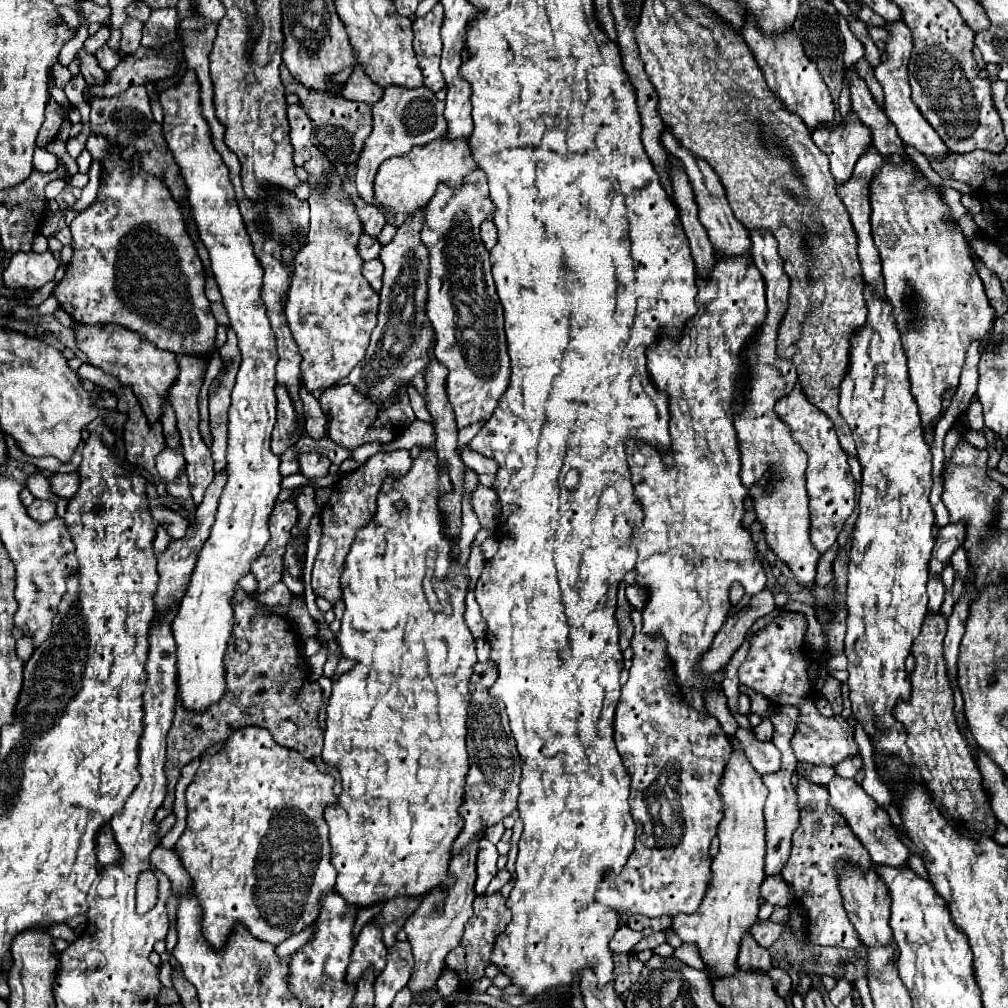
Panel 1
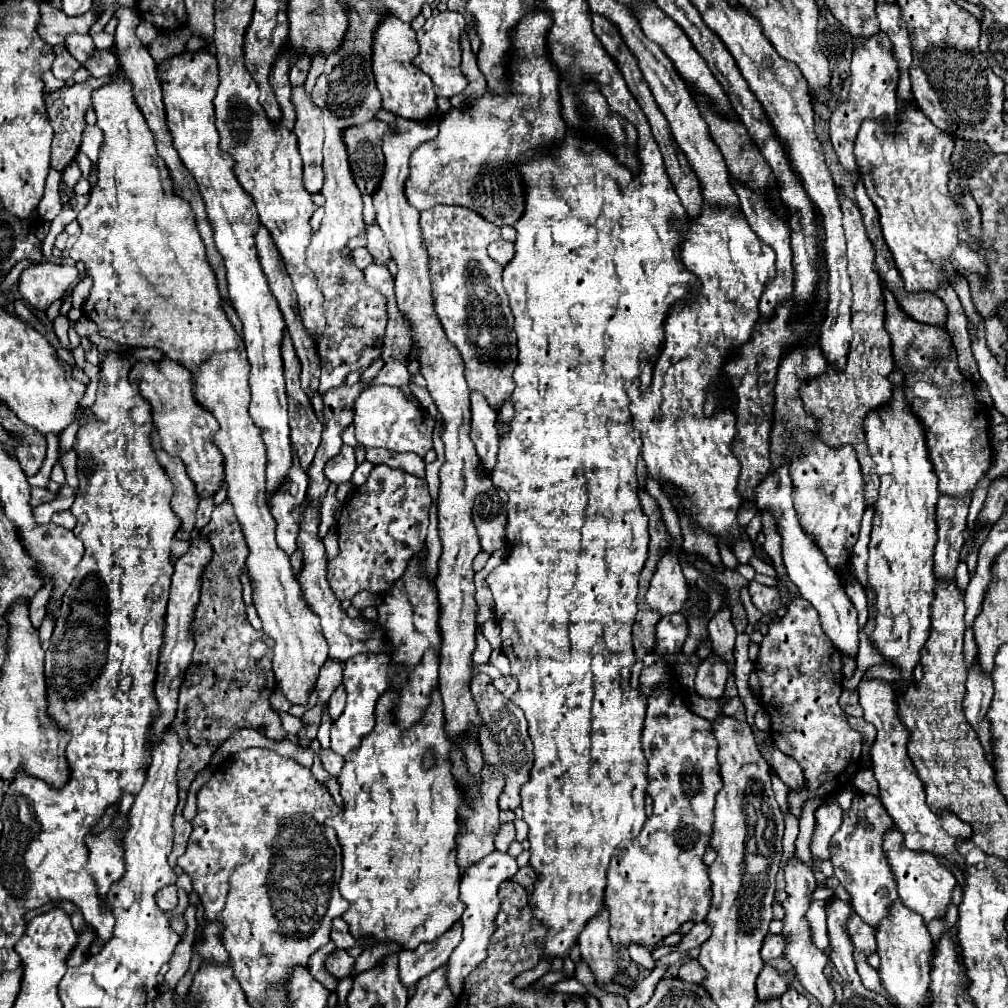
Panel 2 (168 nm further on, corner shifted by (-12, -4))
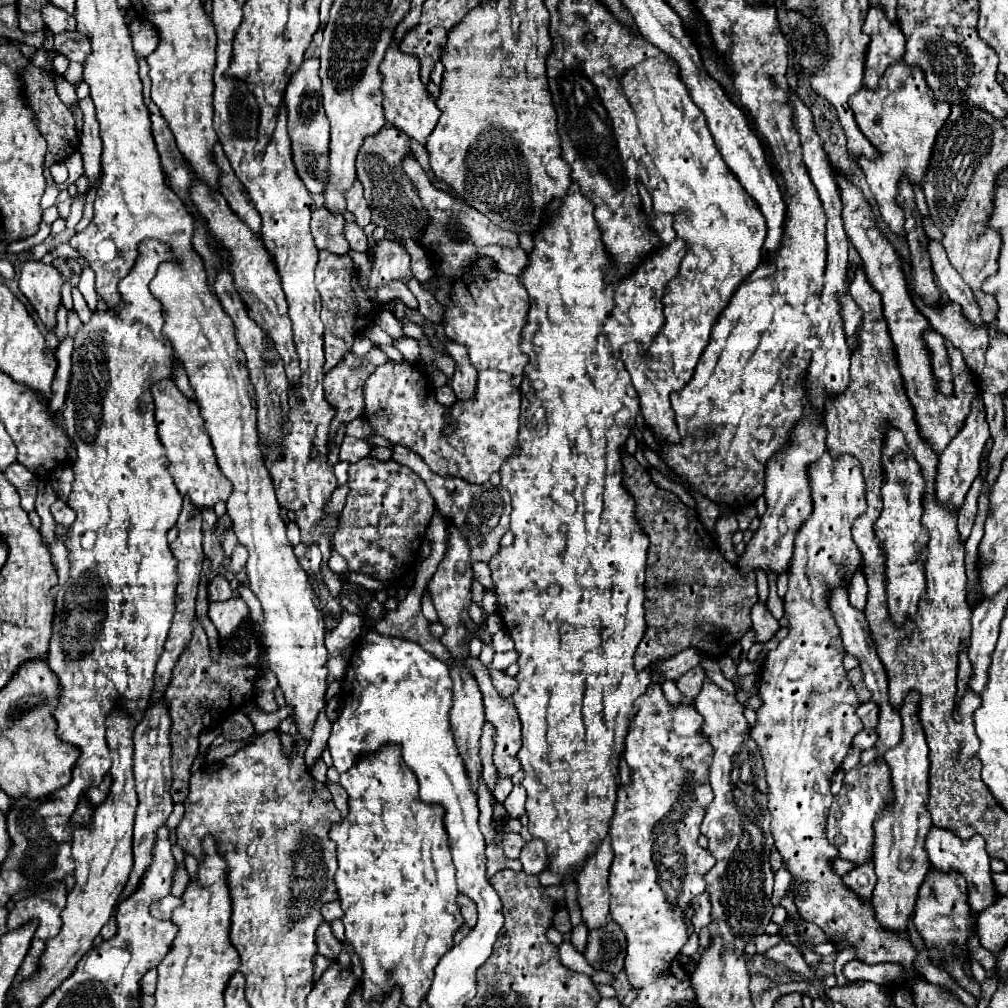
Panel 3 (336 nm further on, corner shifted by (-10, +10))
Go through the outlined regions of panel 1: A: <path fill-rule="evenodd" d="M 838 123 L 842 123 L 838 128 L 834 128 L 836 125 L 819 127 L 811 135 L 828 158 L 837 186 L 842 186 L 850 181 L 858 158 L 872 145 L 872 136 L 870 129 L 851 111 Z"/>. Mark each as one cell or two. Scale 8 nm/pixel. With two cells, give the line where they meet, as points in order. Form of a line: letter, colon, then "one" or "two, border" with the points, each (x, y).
A: one

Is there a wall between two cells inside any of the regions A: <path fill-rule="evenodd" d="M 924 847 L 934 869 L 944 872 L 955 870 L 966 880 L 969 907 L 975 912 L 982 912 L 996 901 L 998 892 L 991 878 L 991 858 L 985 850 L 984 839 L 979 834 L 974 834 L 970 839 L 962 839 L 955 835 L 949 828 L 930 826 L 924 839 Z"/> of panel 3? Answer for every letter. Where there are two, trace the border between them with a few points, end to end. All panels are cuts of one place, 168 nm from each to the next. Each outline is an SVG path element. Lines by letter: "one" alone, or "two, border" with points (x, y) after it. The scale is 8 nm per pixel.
A: one

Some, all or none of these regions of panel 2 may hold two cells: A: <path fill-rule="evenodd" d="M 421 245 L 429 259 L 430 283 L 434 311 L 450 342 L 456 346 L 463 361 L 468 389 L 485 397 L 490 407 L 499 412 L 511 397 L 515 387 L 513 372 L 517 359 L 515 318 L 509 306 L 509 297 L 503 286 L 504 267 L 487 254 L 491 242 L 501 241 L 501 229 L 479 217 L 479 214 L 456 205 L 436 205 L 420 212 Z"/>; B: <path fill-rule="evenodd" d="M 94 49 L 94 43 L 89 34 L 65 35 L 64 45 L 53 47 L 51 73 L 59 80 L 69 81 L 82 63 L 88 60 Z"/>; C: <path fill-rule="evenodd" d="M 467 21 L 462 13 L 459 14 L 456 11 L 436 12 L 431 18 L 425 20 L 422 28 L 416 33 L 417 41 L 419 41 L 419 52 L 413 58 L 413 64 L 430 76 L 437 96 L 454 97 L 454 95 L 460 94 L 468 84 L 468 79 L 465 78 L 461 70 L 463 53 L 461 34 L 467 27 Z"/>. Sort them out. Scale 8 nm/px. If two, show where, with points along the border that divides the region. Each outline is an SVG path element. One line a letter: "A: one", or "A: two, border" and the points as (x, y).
A: one
B: two, border (64, 45), (64, 48), (80, 65)
C: one

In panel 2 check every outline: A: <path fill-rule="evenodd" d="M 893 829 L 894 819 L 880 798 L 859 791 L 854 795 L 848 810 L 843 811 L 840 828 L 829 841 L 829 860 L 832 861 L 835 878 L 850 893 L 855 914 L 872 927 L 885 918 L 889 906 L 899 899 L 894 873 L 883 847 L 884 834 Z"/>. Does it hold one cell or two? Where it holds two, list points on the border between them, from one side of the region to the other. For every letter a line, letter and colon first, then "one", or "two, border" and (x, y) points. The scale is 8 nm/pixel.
A: one

